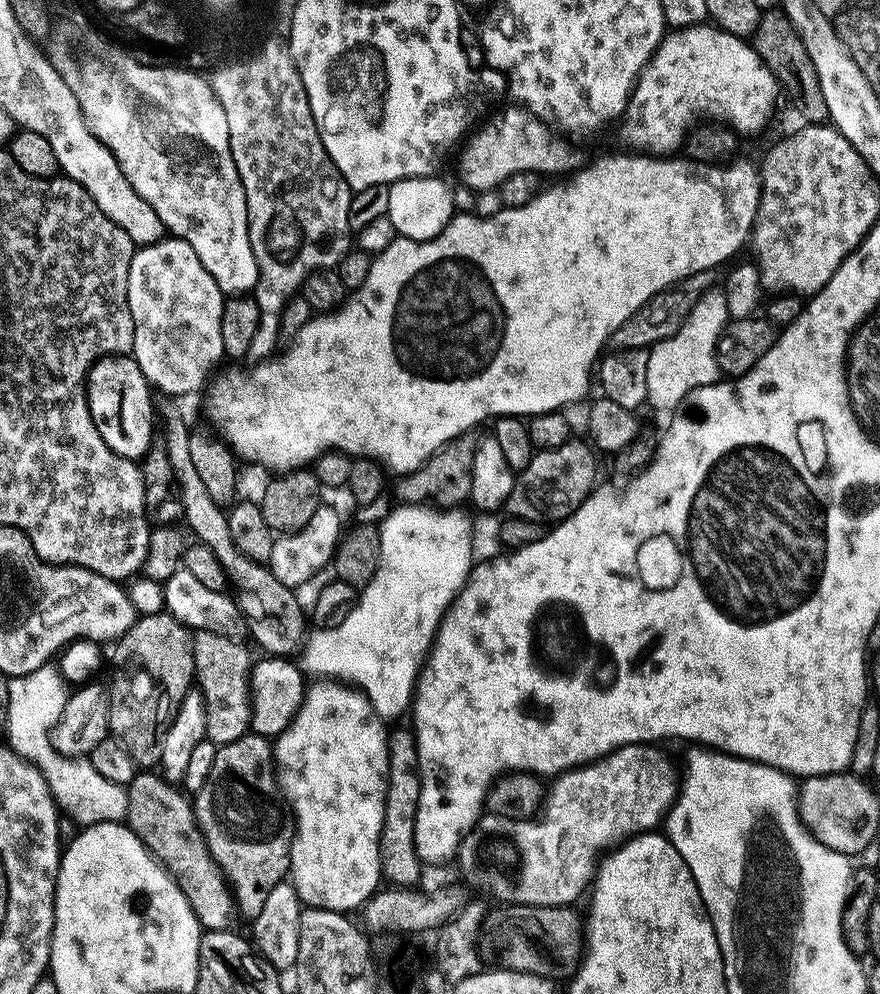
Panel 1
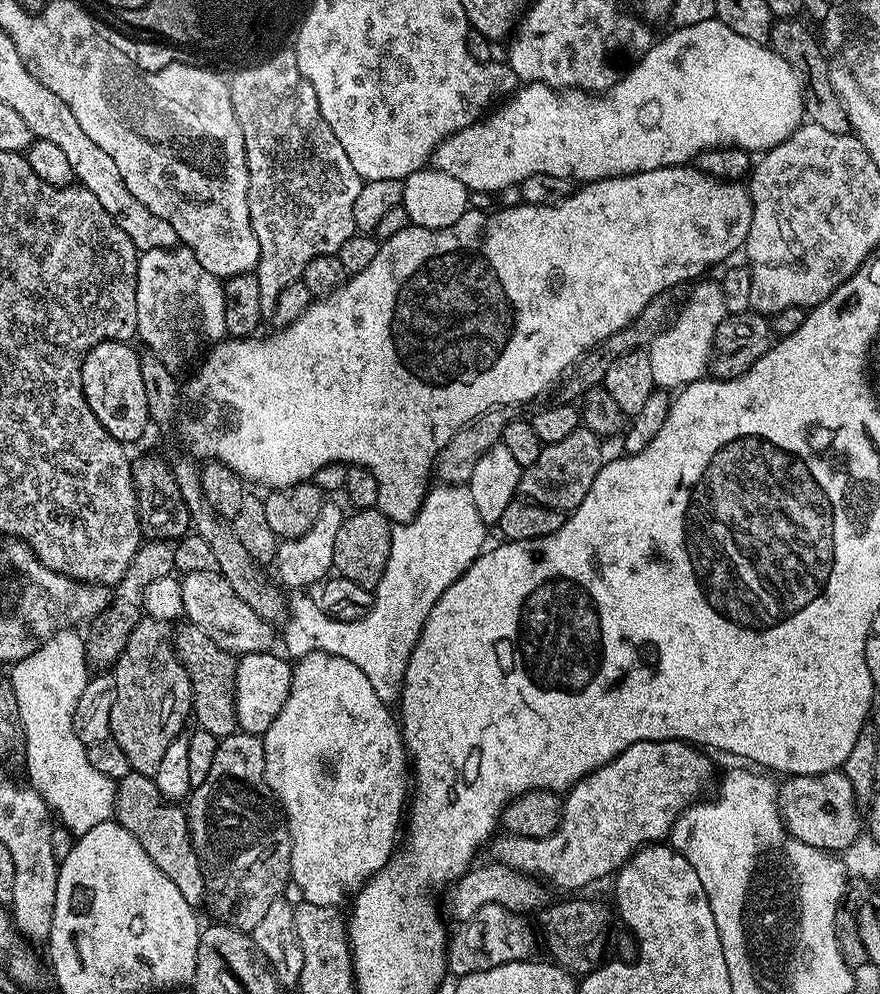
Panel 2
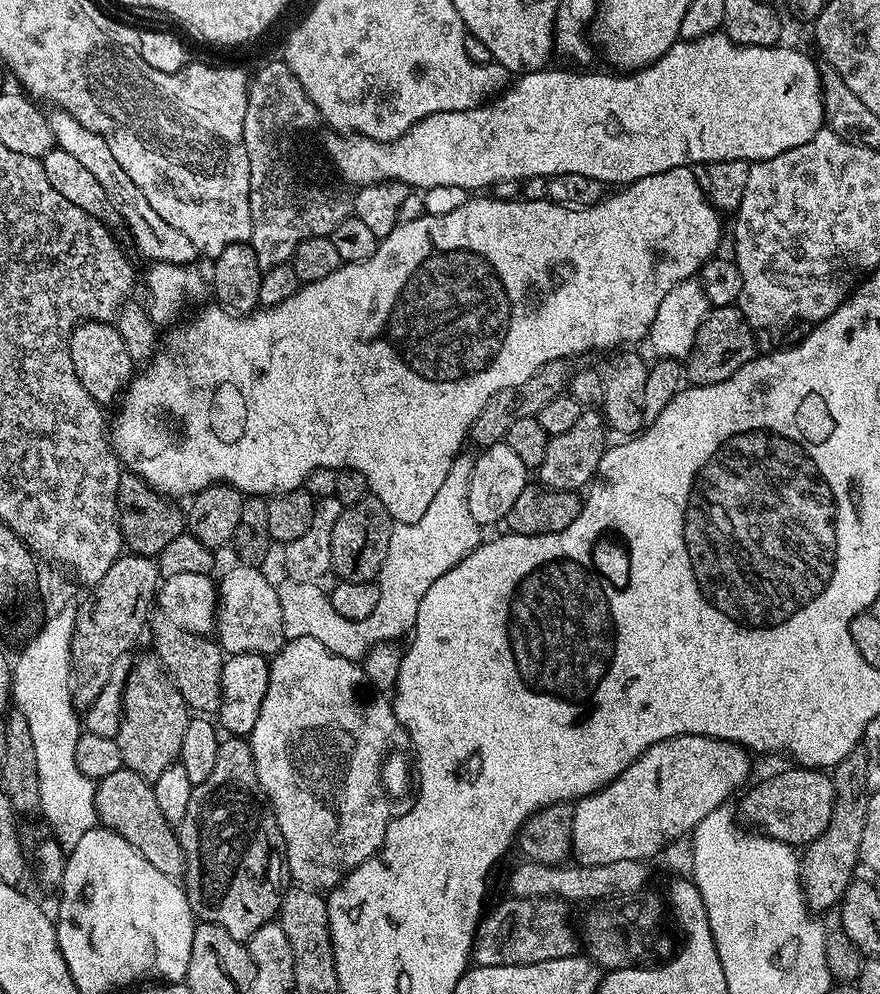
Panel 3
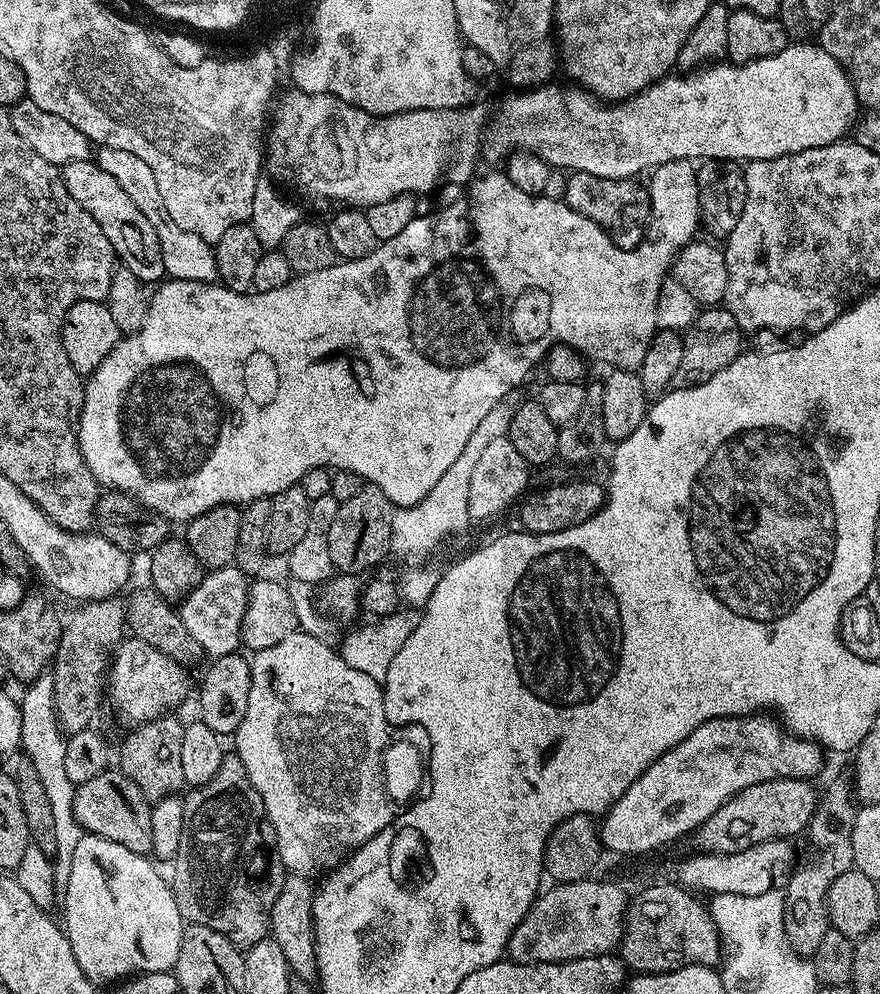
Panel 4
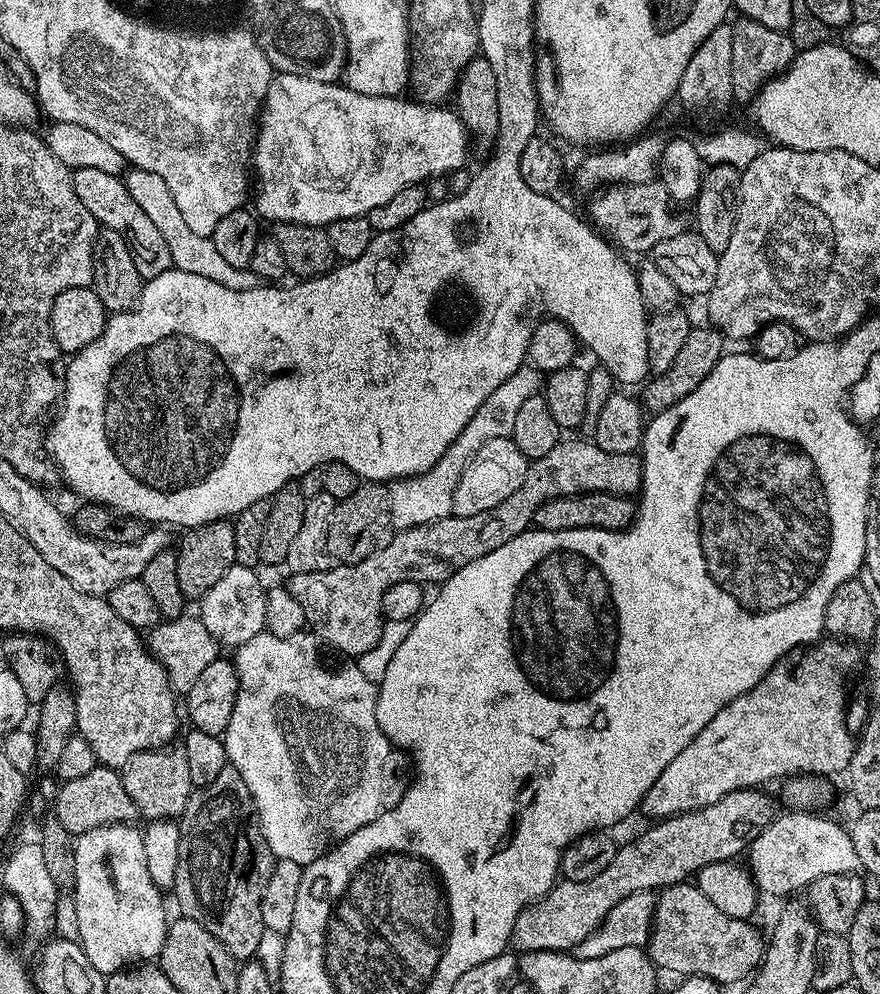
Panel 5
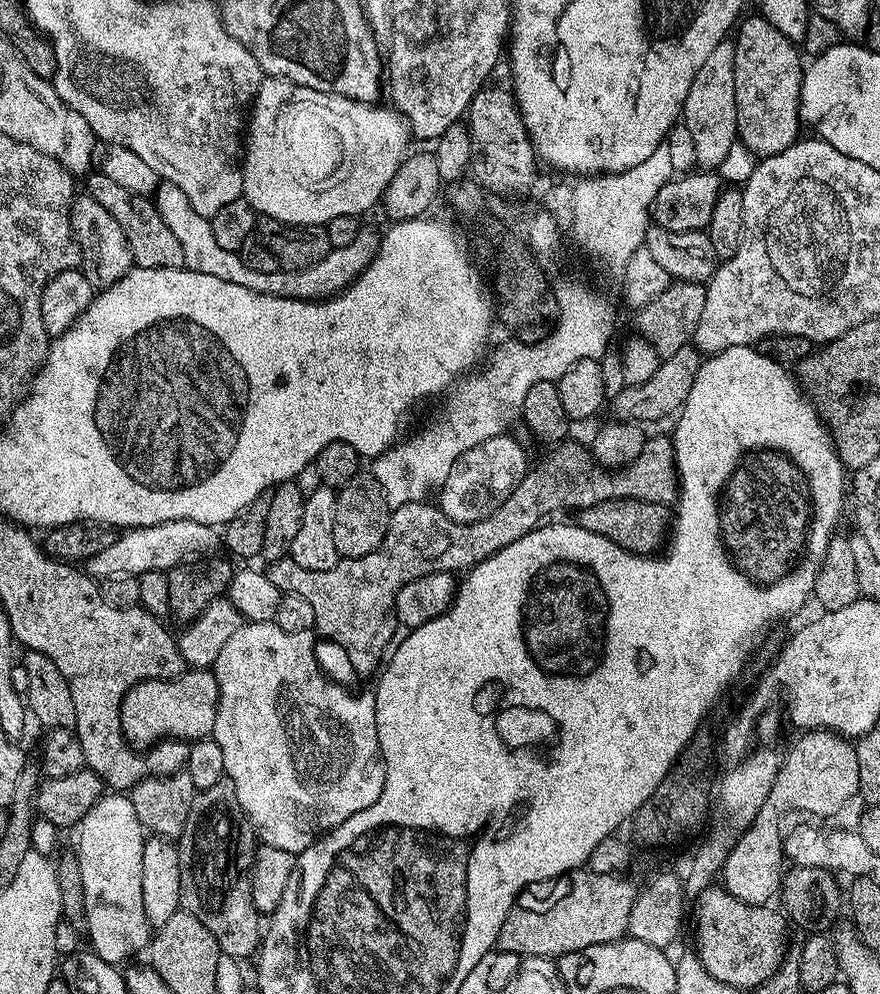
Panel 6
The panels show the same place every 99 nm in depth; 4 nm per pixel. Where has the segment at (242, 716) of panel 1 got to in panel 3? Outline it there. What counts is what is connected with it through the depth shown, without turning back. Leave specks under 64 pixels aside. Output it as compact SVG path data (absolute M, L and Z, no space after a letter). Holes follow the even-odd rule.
M156 614L150 620L150 636L152 632L152 648L161 668L167 672L178 686L182 698L189 709L196 714L216 714L220 710L220 683L222 682L222 666L226 656L219 643L208 636L199 636L190 630L182 630L182 626L174 626L170 618Z

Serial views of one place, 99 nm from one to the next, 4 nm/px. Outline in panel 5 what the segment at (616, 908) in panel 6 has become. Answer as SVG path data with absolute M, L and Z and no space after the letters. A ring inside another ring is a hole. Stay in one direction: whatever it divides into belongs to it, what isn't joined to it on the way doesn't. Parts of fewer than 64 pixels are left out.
M759 787L739 788L722 798L718 802L710 802L710 806L702 806L693 812L683 812L681 816L670 816L661 819L649 832L633 838L629 844L621 843L614 854L614 862L606 866L602 874L598 874L593 880L586 882L574 882L573 880L561 879L553 884L552 888L533 904L528 904L518 914L512 931L511 947L517 948L517 953L525 952L562 952L573 950L583 939L591 934L606 918L614 906L634 894L635 891L663 890L670 884L683 884L689 878L695 877L704 867L711 863L735 861L740 855L747 853L762 830L770 826L772 820L778 815L777 801L772 801L767 796L767 791Z

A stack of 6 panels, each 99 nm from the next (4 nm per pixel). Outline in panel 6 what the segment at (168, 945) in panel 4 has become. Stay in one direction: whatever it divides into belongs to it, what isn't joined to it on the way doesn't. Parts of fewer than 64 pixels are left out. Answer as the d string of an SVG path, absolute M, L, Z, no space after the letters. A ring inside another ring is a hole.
M105 794L101 796L100 801L97 802L97 804L95 804L95 806L93 806L91 810L85 816L83 816L82 819L80 819L80 823L78 825L78 831L80 831L80 849L78 849L78 855L80 857L80 864L82 866L82 888L85 891L85 922L87 924L86 938L88 934L89 940L92 942L92 944L90 944L91 951L95 952L98 958L102 958L106 962L110 962L111 964L120 966L120 965L123 965L125 962L128 962L128 961L123 962L123 960L128 960L131 958L131 956L138 955L139 952L143 950L143 948L145 951L145 949L149 947L150 937L153 935L153 932L154 932L152 925L148 923L148 919L146 918L146 914L144 913L143 906L142 906L142 850L144 849L144 841L146 839L146 829L144 829L144 827L141 826L140 823L138 822L138 814L134 814L134 806L132 805L131 799L129 799L127 795Z

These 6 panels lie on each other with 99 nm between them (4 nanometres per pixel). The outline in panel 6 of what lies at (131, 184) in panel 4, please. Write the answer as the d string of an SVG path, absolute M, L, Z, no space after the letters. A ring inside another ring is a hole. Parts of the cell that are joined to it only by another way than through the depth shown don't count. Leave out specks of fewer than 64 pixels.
M167 182L157 184L154 193L154 203L162 222L170 226L174 238L182 245L184 267L198 274L211 274L213 278L222 278L222 282L235 282L238 286L246 286L246 290L258 290L262 294L294 298L295 300L323 300L331 298L336 293L347 288L356 277L364 273L364 267L372 261L372 256L378 247L377 237L371 236L367 230L361 230L350 246L332 248L314 266L304 268L300 272L286 272L279 270L276 273L262 273L243 264L239 252L231 252L218 242L214 242L214 230L209 217L198 214L194 206L190 206L190 198L178 190L178 186Z

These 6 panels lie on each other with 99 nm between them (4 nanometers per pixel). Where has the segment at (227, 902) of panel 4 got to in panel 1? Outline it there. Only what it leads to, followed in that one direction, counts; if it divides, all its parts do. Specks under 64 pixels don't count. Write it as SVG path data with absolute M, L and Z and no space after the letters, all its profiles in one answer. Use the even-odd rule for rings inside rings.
M249 734L229 744L217 747L214 766L200 792L195 793L196 820L204 835L206 846L228 879L239 915L257 916L262 911L270 890L285 883L290 872L290 850L296 836L296 822L292 806L284 799L280 781L276 779L274 744L269 737Z

